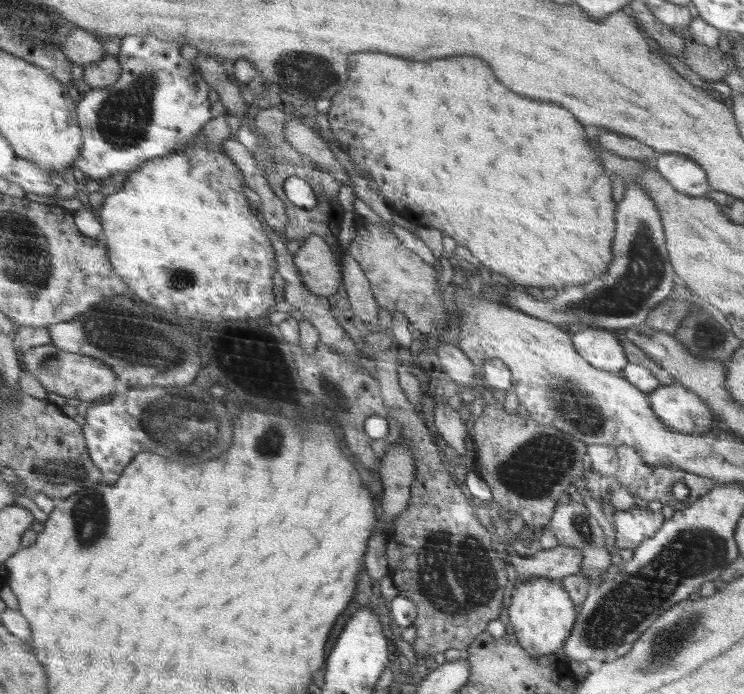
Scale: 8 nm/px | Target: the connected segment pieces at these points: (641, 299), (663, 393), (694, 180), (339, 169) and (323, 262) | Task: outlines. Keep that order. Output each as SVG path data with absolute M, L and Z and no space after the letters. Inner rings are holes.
M630 183L618 203L618 240L614 240L614 264L604 280L592 280L586 286L566 288L554 298L538 298L528 294L524 286L504 292L503 304L530 316L548 321L560 328L584 322L594 328L628 329L644 323L649 312L662 302L674 286L674 270L670 262L664 221L654 199L640 183Z
M679 382L658 386L648 392L648 399L658 419L676 433L706 433L719 420L695 392Z
M674 152L660 153L654 159L654 164L657 172L678 192L693 197L704 197L712 191L705 169L686 155Z
M289 114L287 118L289 120L286 122L284 133L286 133L288 143L302 156L306 155L312 159L321 171L325 170L330 173L340 182L340 185L346 184L346 186L353 187L354 181L348 177L346 167L336 161L336 157L332 155L324 138L320 137L308 125L302 123L300 118L294 117L293 114Z
M310 235L301 244L298 252L294 254L294 263L298 267L298 273L302 277L302 285L311 293L327 297L334 294L343 282L341 272L341 260L344 255L344 248L341 248L341 256L334 255L333 249L328 247L328 243L318 235Z

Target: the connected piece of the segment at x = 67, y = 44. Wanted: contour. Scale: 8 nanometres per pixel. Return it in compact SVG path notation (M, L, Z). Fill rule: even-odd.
M76 27L70 35L64 39L65 54L75 64L84 67L92 63L100 63L107 52L100 42L100 37L82 27Z

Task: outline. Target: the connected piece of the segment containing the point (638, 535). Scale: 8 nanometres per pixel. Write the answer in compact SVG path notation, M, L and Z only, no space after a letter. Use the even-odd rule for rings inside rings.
M645 505L635 506L628 510L616 512L612 515L616 525L615 548L634 550L640 543L644 542L660 530L665 523L661 511L653 512Z

